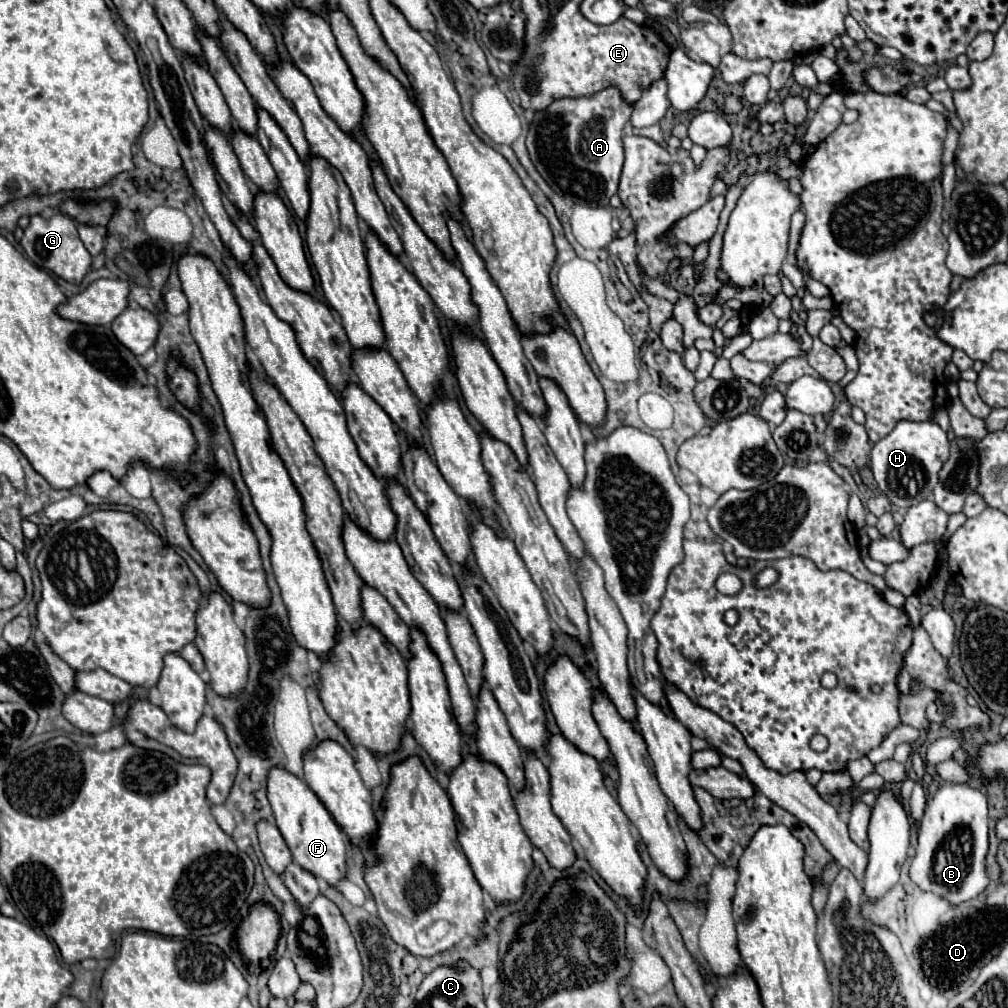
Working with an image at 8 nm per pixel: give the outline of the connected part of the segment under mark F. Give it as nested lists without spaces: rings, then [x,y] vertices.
[[[284,767],[268,769],[268,785],[266,795],[270,807],[274,811],[276,825],[292,851],[294,863],[302,869],[326,879],[330,885],[340,881],[346,875],[346,841],[342,837],[342,829],[328,813],[318,795],[296,775],[286,771]]]

